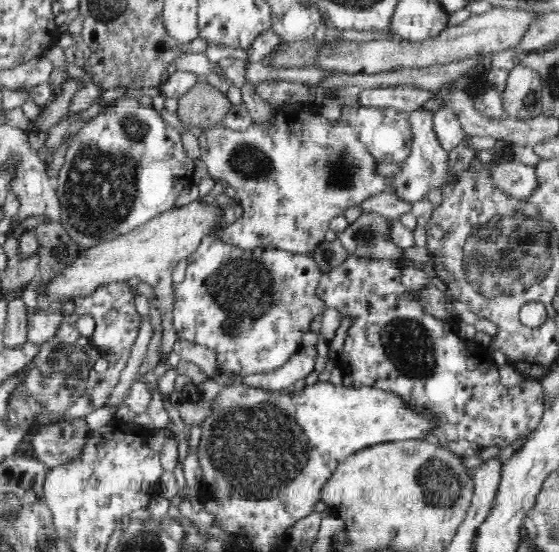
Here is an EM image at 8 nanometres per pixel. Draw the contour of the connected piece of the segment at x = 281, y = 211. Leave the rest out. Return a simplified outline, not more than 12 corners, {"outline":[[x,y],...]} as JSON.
{"outline":[[344,115],[202,126],[243,213],[219,237],[307,254],[394,178]]}

